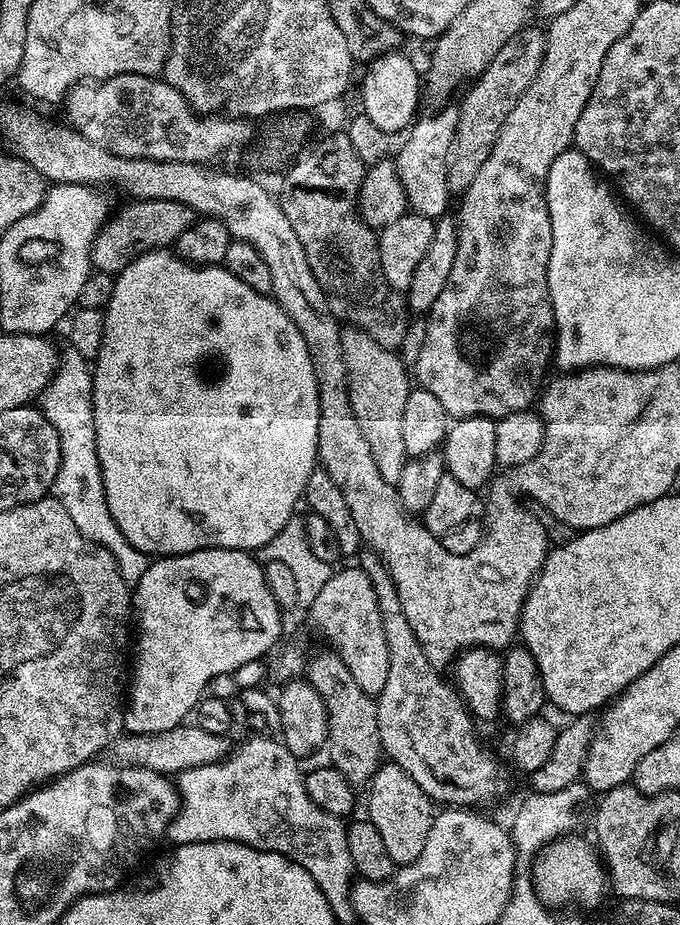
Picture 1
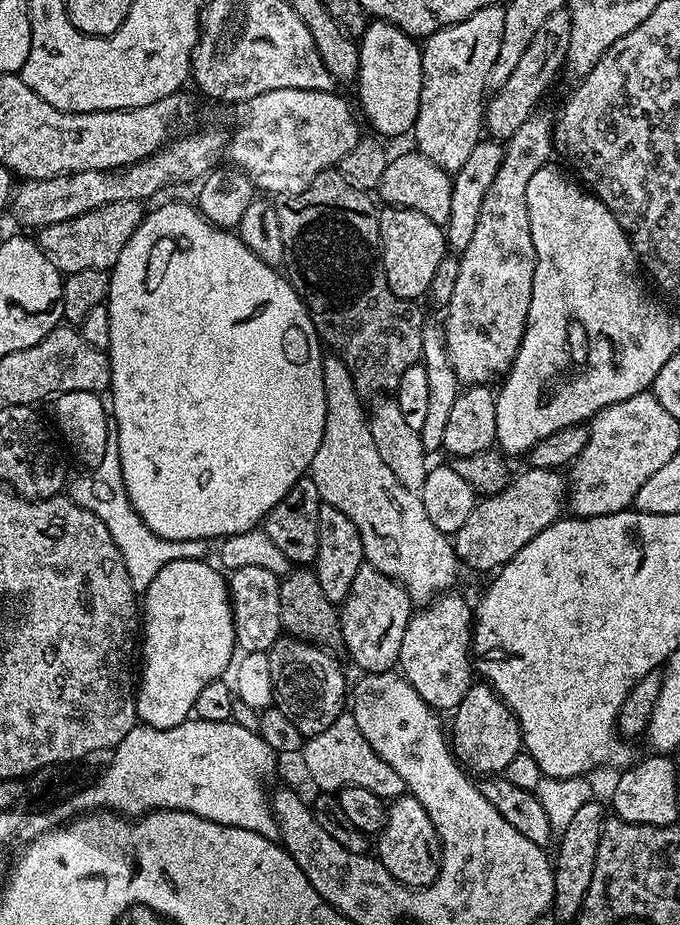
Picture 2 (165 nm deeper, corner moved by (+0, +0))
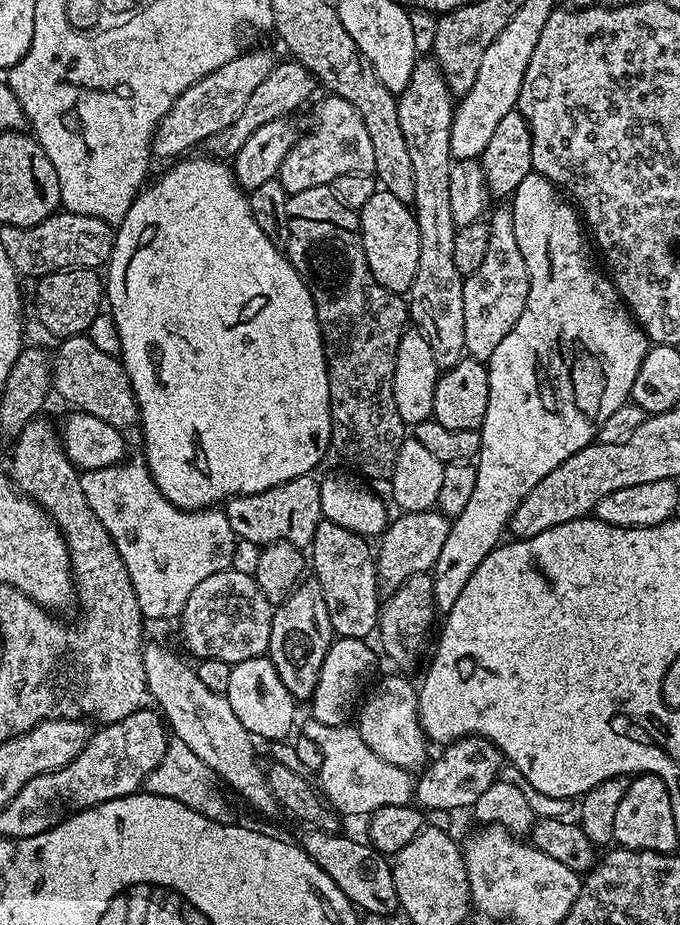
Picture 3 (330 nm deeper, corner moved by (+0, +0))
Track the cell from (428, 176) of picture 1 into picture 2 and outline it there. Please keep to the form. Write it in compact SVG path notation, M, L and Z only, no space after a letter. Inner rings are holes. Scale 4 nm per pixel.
M497 3L482 10L474 10L470 18L462 18L462 22L454 22L423 41L420 50L422 94L418 102L418 118L414 129L415 147L426 158L430 158L430 162L442 166L442 170L449 174L455 174L463 166L466 157L482 139L486 107L484 92L489 91L490 70L494 66L494 58L498 58L498 50L502 47L502 30L506 30L506 14L504 8Z

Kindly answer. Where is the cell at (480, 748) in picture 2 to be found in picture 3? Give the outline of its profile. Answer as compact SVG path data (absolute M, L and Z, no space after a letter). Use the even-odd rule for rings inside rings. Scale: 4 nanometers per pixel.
M464 736L447 745L441 752L444 753L436 761L433 759L427 765L428 772L419 773L420 781L414 787L415 803L424 810L433 808L436 812L452 812L455 808L471 809L498 779L501 775L500 767L505 767L506 764L504 755L481 736Z

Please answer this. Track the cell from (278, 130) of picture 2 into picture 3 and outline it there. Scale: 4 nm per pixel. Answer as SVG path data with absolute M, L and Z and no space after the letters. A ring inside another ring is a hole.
M328 94L325 100L315 101L316 109L312 112L312 125L304 137L297 139L292 148L282 158L280 167L280 185L291 194L330 186L334 178L342 174L355 172L375 173L374 146L370 142L370 133L366 130L366 122L362 122L362 114L350 106L342 98Z

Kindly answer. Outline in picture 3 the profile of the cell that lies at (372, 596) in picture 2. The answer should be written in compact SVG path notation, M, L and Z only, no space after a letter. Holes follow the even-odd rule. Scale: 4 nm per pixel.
M438 510L426 512L406 512L396 517L379 537L380 549L374 552L376 562L376 575L379 583L386 586L385 589L397 588L402 582L406 582L414 574L419 572L431 573L438 562L438 553L446 543L449 517L443 516Z

